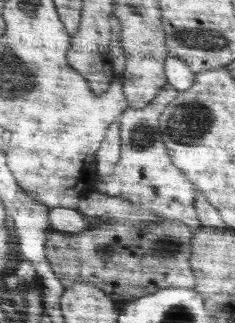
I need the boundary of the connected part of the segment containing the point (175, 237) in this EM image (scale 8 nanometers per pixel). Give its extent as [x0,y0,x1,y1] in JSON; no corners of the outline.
[46,219,197,306]

